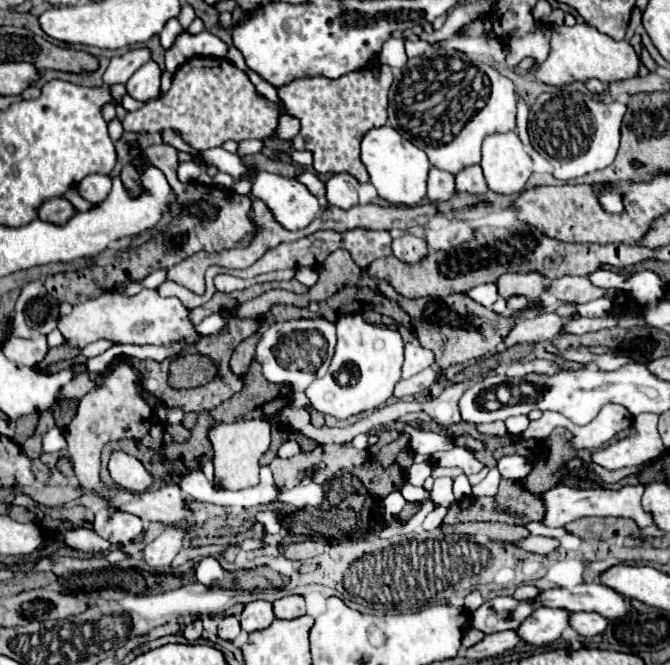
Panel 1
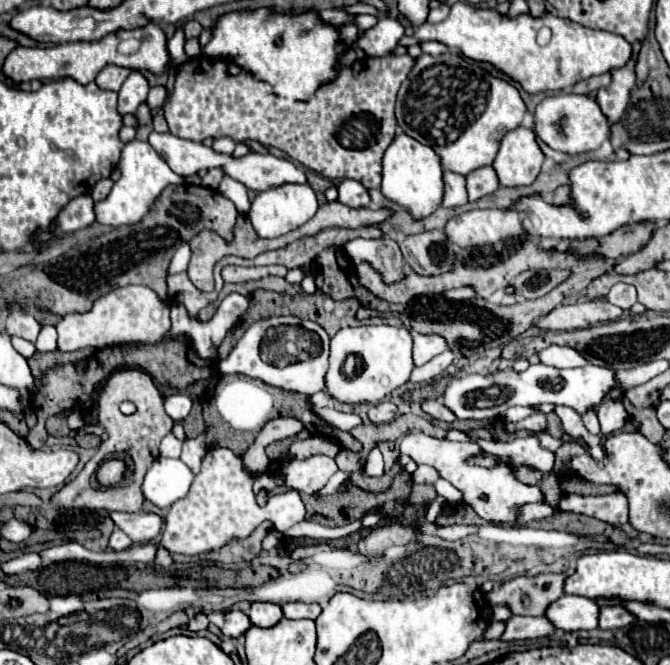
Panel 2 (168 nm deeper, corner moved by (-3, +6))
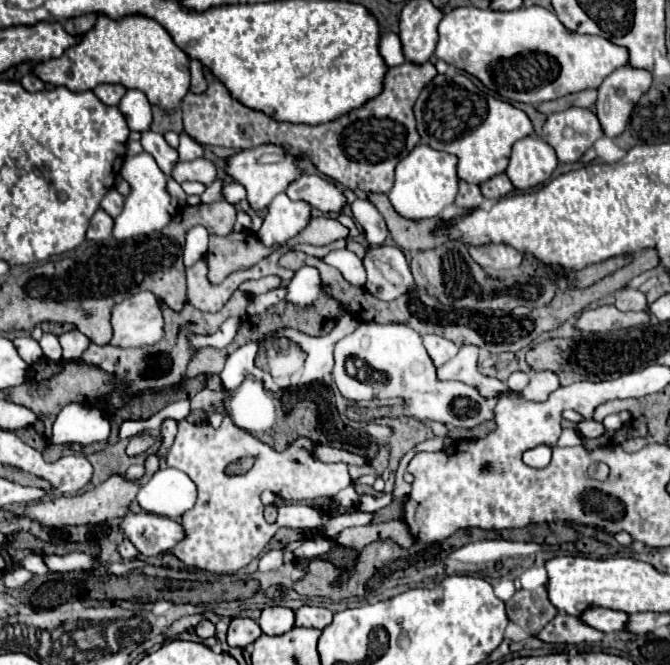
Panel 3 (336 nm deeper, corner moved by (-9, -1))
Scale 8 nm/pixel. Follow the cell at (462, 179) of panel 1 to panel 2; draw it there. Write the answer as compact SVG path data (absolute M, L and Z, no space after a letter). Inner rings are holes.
M493 166L477 168L475 172L469 172L465 178L467 178L467 194L469 194L471 202L479 200L481 196L487 196L499 188L499 180L497 180Z

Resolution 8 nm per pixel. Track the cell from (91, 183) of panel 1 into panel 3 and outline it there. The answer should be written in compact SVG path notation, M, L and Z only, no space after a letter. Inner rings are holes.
M111 189L111 191L103 197L103 201L101 201L101 209L107 211L111 217L117 217L117 215L121 213L123 203L125 203L123 195L121 195L117 189Z

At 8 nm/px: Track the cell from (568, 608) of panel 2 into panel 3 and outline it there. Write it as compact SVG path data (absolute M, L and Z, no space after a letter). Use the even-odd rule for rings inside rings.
M589 609L581 615L581 621L585 621L587 625L599 629L599 631L621 631L625 629L625 623L627 623L629 615L625 615L623 611L609 611L609 609Z

